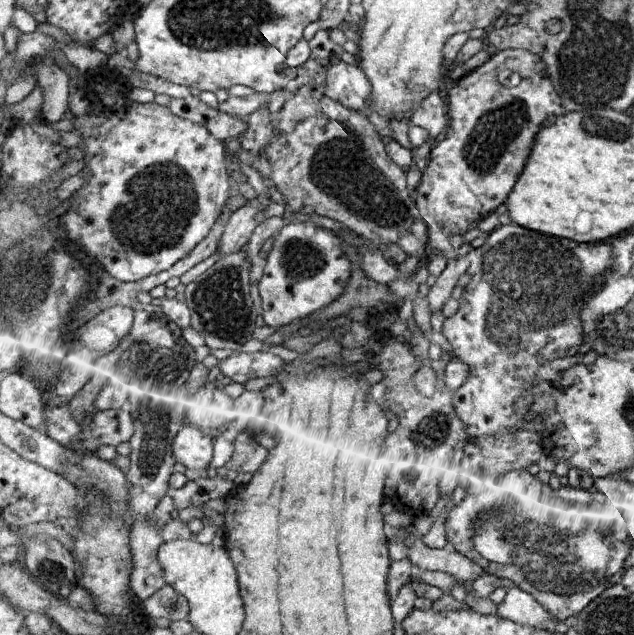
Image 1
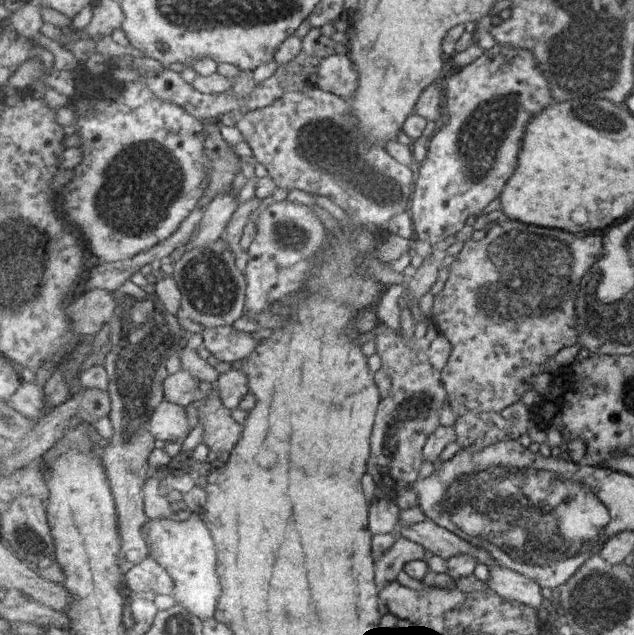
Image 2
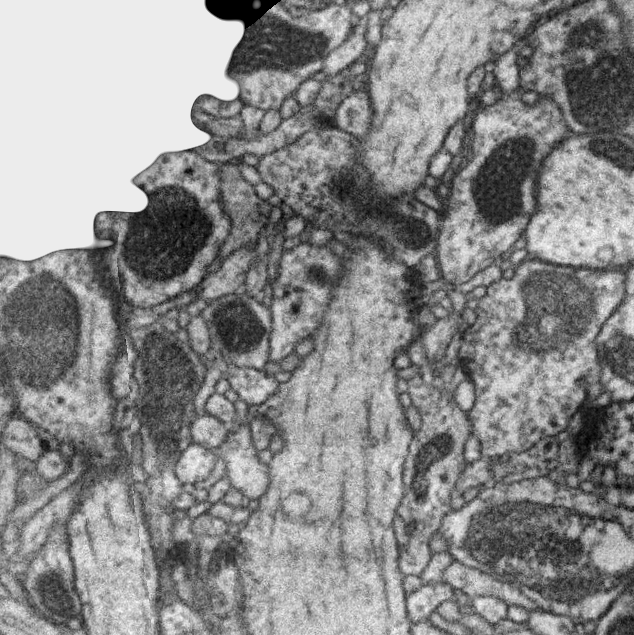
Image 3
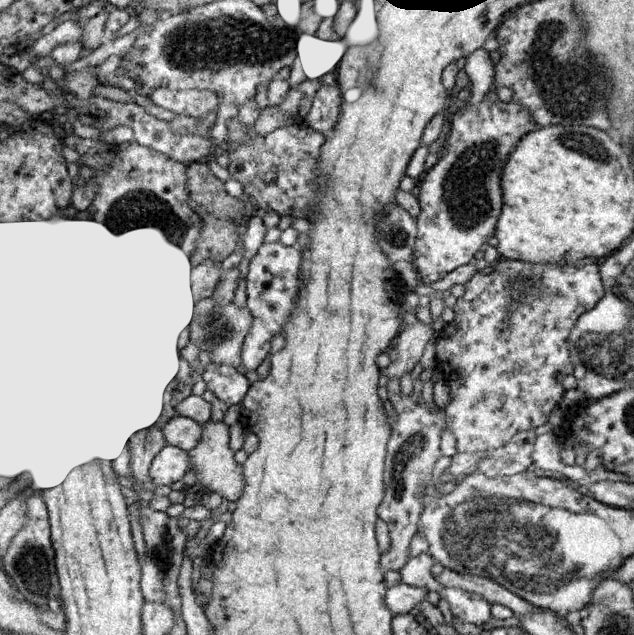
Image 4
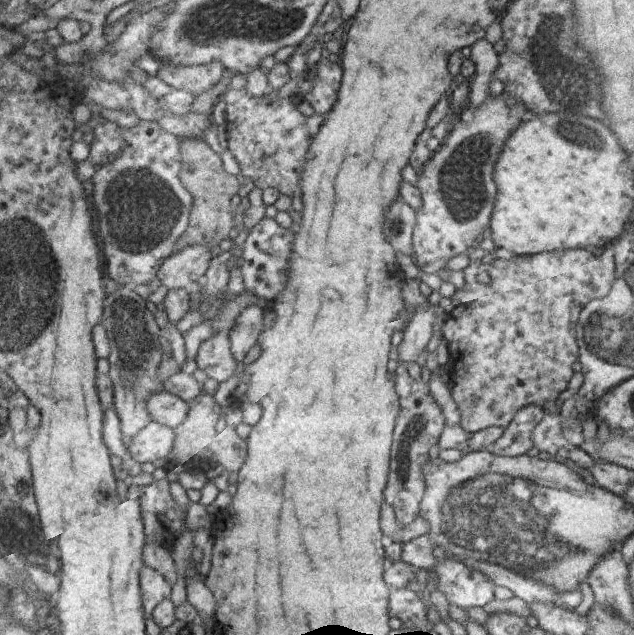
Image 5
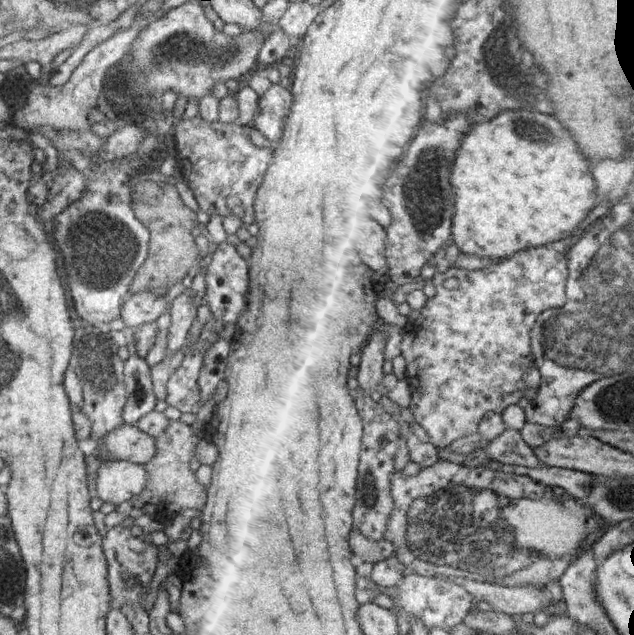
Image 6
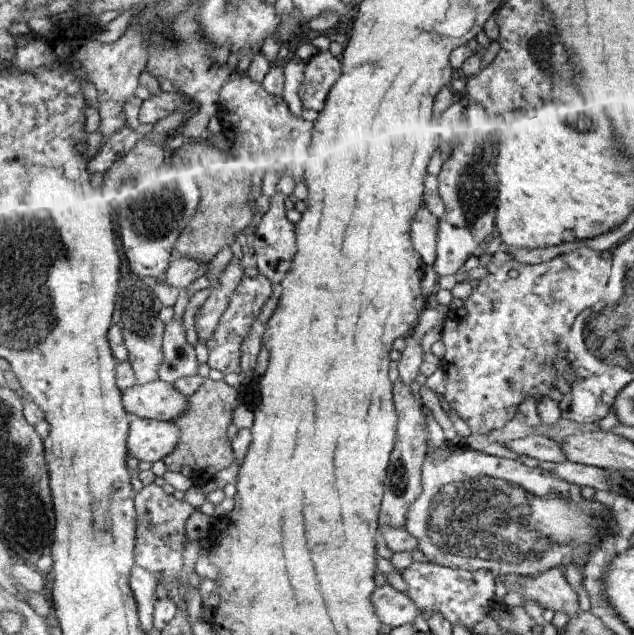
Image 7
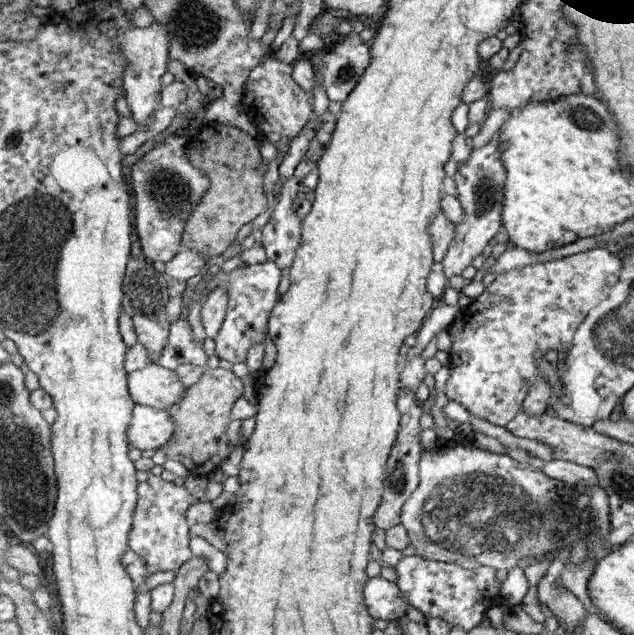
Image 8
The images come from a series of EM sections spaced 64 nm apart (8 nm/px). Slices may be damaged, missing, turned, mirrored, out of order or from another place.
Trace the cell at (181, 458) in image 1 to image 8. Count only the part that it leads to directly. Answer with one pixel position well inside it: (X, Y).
(152, 428)

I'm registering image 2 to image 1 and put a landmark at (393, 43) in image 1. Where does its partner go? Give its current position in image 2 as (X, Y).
(390, 36)

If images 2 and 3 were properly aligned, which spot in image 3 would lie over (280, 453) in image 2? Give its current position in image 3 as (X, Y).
(311, 494)

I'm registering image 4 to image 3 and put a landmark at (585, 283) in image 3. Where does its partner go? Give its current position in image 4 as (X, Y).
(563, 278)

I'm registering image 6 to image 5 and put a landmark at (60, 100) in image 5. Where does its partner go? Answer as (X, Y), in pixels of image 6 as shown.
(15, 144)

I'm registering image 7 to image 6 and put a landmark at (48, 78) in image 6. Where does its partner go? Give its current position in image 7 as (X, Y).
(99, 33)

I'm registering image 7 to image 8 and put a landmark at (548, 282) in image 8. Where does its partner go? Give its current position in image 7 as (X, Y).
(539, 284)

